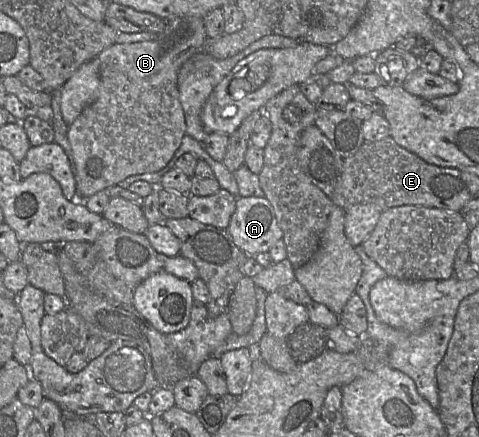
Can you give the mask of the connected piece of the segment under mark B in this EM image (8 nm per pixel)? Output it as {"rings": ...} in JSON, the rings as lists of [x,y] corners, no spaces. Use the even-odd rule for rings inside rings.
{"rings":[[[198,17],[165,19],[165,29],[154,40],[115,43],[98,56],[100,83],[95,101],[68,126],[77,192],[86,199],[132,175],[153,173],[165,168],[186,135],[186,120],[179,100],[177,77],[183,63],[201,51],[207,38],[203,20]]]}

